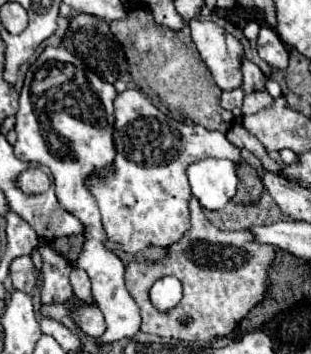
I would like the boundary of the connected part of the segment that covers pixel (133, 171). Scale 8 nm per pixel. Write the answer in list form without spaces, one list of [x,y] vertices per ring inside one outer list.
[[[134,88],[124,90],[114,98],[114,118],[116,118],[114,122],[116,158],[110,166],[98,168],[86,178],[86,186],[90,188],[90,194],[98,202],[106,238],[110,242],[120,244],[126,254],[138,254],[148,246],[170,248],[170,244],[176,244],[190,230],[190,212],[188,212],[190,186],[186,178],[186,166],[190,162],[204,160],[208,156],[242,162],[240,150],[234,144],[230,144],[222,132],[210,132],[204,126],[188,126],[184,122],[168,118],[148,100],[146,94]]]

